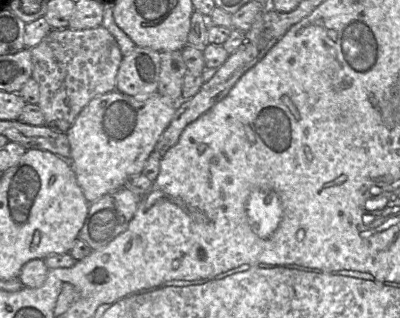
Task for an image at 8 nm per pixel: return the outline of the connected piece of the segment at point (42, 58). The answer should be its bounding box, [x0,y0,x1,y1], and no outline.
[30,26,123,133]

